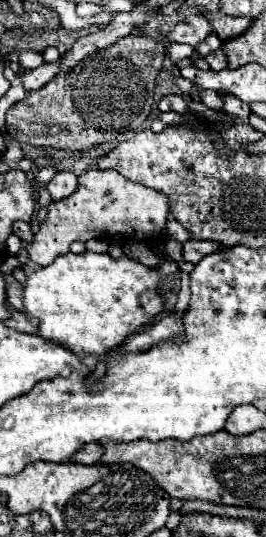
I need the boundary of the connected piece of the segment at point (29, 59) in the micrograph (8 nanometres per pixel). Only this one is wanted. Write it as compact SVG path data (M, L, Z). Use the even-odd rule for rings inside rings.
M22 51L20 63L22 63L22 67L40 67L40 63L44 63L44 59L36 51Z

